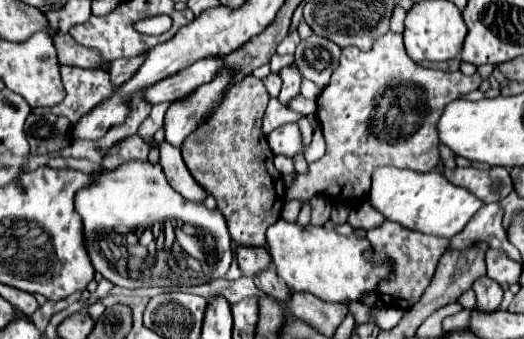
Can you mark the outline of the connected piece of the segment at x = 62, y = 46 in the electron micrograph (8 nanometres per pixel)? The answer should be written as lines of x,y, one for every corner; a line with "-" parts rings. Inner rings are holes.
53,34
53,40
61,64
81,66
81,68
101,68
103,64
107,64
101,56
95,56
95,52
79,48
79,44
75,44
75,40
71,40
69,34

